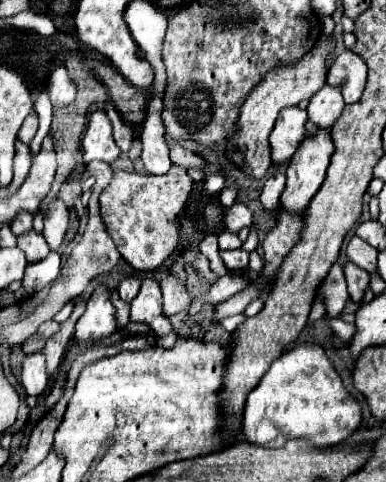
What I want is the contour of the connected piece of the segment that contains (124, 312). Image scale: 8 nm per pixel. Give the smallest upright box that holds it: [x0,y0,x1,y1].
[111,290,129,328]

